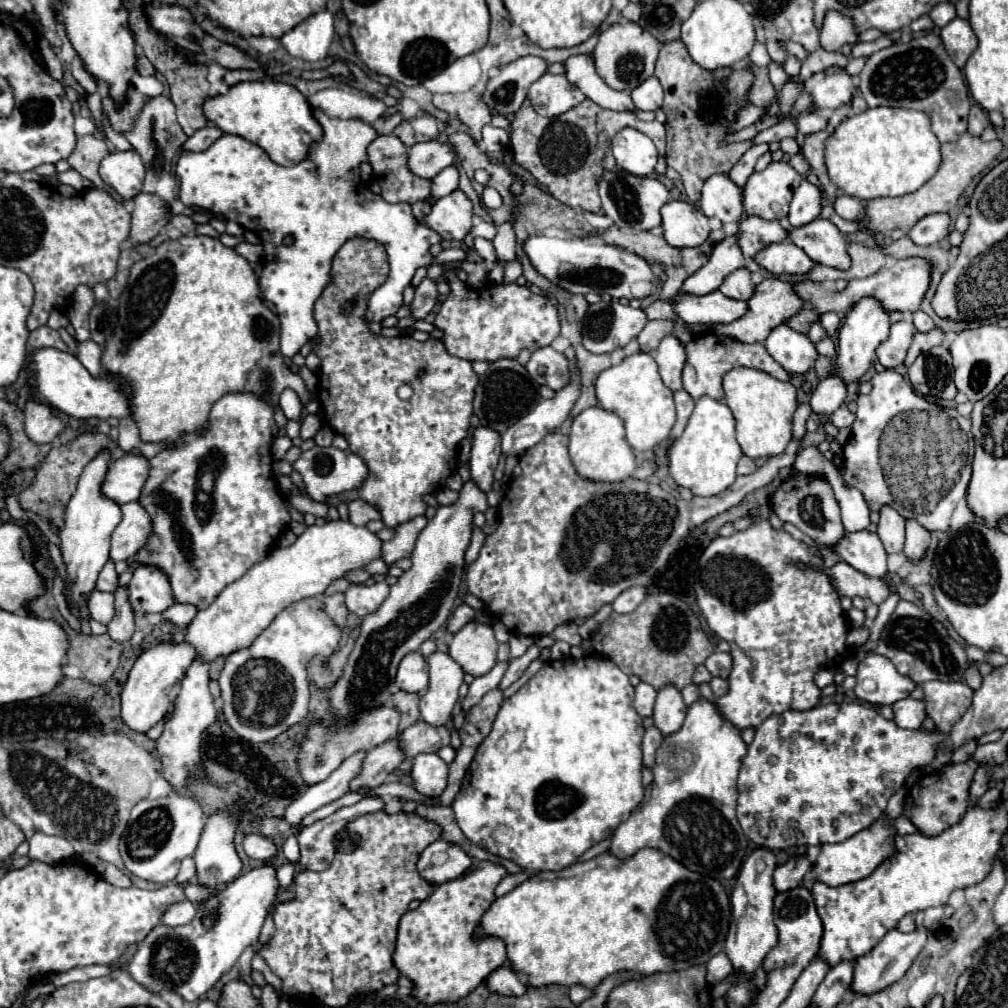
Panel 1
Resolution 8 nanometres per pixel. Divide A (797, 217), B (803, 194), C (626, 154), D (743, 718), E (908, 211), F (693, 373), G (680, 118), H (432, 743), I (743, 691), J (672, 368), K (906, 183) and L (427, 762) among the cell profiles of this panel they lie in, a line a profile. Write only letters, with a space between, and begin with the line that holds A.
A B
C
D I
E
F
G
H
J
K
L

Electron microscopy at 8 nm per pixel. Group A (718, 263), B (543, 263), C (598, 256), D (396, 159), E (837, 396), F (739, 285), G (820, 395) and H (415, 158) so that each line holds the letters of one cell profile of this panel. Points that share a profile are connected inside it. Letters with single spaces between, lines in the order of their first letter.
A
B C
D
E G
F
H

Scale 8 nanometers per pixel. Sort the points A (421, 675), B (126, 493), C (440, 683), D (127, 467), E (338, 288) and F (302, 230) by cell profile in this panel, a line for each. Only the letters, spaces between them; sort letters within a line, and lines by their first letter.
A
B D
C
E
F

